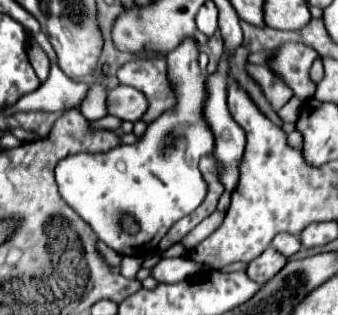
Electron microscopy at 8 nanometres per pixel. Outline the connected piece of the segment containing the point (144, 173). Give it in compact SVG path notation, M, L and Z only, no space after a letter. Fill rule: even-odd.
M193 38L183 40L173 52L165 56L169 68L169 82L175 92L175 106L153 120L145 134L139 136L135 144L119 144L115 150L91 154L78 153L61 160L55 167L55 180L61 197L67 202L97 234L101 242L105 242L111 250L119 256L147 256L153 254L159 246L159 240L169 232L169 228L181 220L183 216L191 214L207 194L207 182L199 170L199 158L203 154L211 154L215 148L213 132L203 118L203 104L205 104L205 76L199 72L197 64L197 44ZM131 216L139 224L139 232L127 234L121 226L121 220Z

